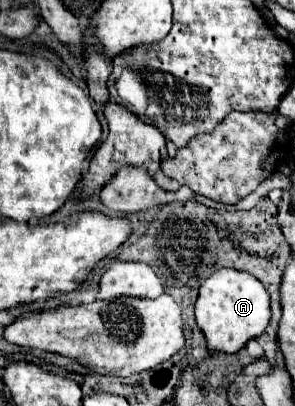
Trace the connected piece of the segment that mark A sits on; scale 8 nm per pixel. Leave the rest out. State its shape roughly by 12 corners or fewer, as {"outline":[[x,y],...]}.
{"outline":[[233,268],[199,288],[195,318],[207,346],[235,354],[261,336],[265,286]]}

